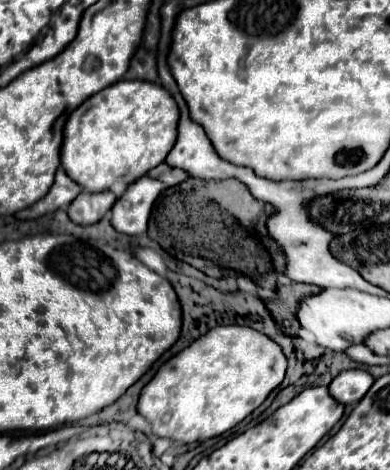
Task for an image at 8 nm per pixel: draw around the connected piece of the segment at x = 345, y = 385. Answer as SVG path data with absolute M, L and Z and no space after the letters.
M345 370L333 378L329 392L341 404L357 404L373 384L373 376L365 370Z

